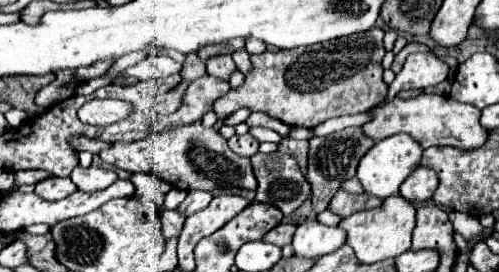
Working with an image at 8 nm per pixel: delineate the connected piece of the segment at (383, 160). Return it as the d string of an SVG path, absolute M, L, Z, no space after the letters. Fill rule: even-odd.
M396 134L392 138L384 138L380 142L376 142L360 160L358 170L356 170L356 178L360 180L360 184L364 186L364 192L370 196L378 196L378 198L388 198L392 194L398 194L400 184L420 166L420 156L422 156L422 148L416 140L408 138L406 134Z

